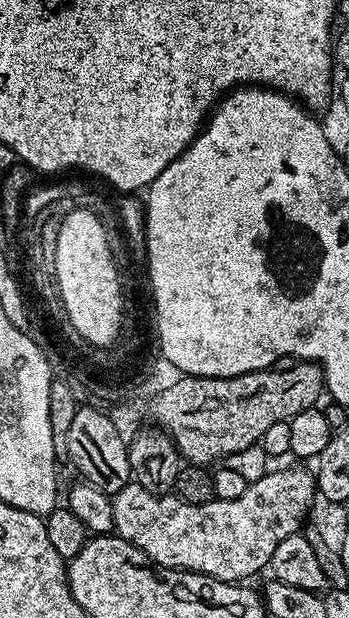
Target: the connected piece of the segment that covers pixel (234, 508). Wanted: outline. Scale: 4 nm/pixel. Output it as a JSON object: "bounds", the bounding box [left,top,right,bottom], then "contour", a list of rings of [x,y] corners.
{"bounds":[112,469,317,583],"contour":[[[277,469],[259,478],[254,485],[253,482],[246,484],[239,499],[214,499],[202,505],[192,505],[176,495],[152,493],[142,485],[130,483],[112,494],[115,515],[113,527],[116,536],[146,553],[150,562],[160,568],[183,569],[187,573],[202,573],[204,577],[213,577],[217,581],[241,583],[246,580],[244,577],[255,576],[264,565],[266,568],[273,560],[275,547],[279,547],[283,539],[298,532],[306,524],[314,508],[313,497],[317,496],[317,478],[305,469]]]}

